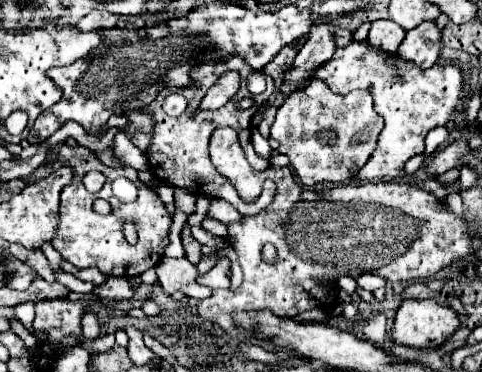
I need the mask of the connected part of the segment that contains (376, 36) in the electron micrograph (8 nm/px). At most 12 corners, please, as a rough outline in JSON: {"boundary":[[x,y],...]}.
{"boundary":[[390,19],[372,23],[368,41],[396,53],[406,31]]}

